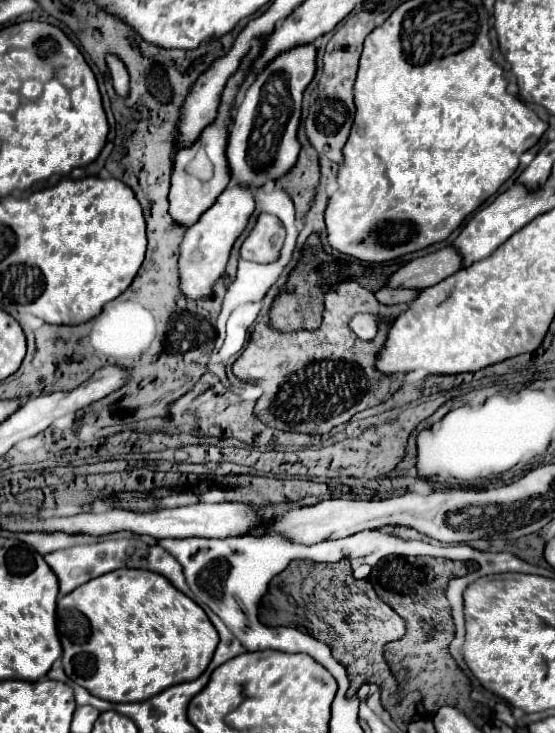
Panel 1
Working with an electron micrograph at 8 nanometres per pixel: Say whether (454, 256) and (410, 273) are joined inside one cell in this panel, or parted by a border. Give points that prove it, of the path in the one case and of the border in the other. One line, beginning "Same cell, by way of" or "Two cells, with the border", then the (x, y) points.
Same cell, by way of (432, 260)

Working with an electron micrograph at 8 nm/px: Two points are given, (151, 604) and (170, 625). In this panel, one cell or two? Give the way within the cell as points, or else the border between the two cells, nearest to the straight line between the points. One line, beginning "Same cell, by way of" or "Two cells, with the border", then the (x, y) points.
Same cell, by way of (164, 613)

